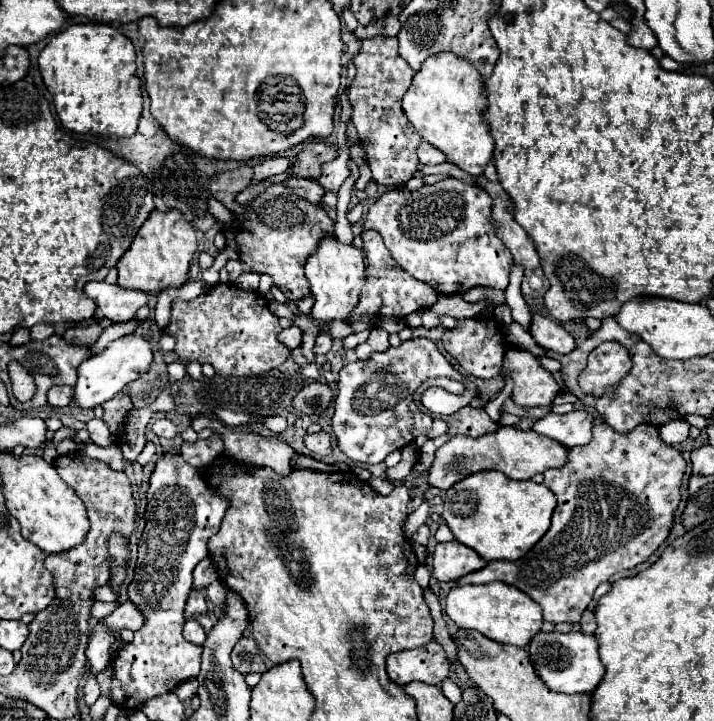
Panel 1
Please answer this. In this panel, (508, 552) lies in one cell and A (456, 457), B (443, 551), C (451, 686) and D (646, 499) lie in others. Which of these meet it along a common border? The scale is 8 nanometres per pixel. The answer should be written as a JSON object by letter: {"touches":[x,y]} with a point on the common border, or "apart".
{"A":{"touches":[486,470]},"B":{"touches":[471,548]},"C":"apart","D":{"touches":[541,537]}}

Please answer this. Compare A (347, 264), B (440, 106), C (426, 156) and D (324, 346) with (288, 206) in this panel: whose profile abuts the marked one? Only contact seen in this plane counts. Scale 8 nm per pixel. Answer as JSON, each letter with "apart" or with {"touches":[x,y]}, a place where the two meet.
{"A":{"touches":[306,262]},"B":"apart","C":"apart","D":"apart"}

